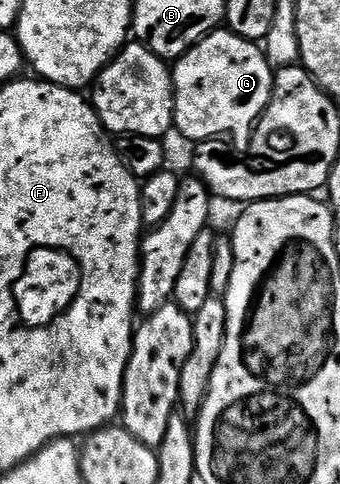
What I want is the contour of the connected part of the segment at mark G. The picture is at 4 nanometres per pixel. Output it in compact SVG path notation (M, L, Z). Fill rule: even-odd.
M225 27L214 29L176 58L171 72L173 124L190 143L252 134L273 94L275 70L267 63L264 48Z

